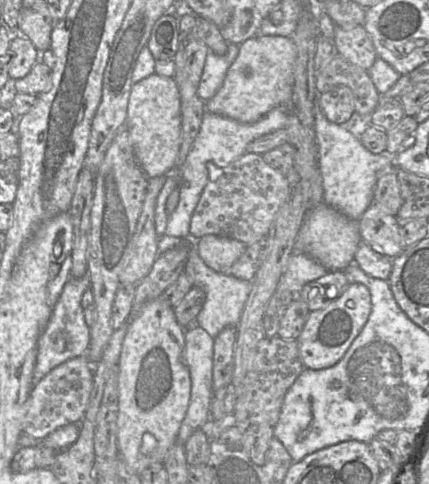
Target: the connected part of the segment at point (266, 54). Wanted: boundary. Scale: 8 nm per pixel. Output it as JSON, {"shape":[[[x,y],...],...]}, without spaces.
{"shape":[[[255,36],[239,45],[239,53],[227,70],[224,82],[218,92],[205,102],[206,110],[223,115],[241,123],[252,123],[276,107],[292,103],[294,87],[294,65],[297,56],[296,45],[291,36]]]}

